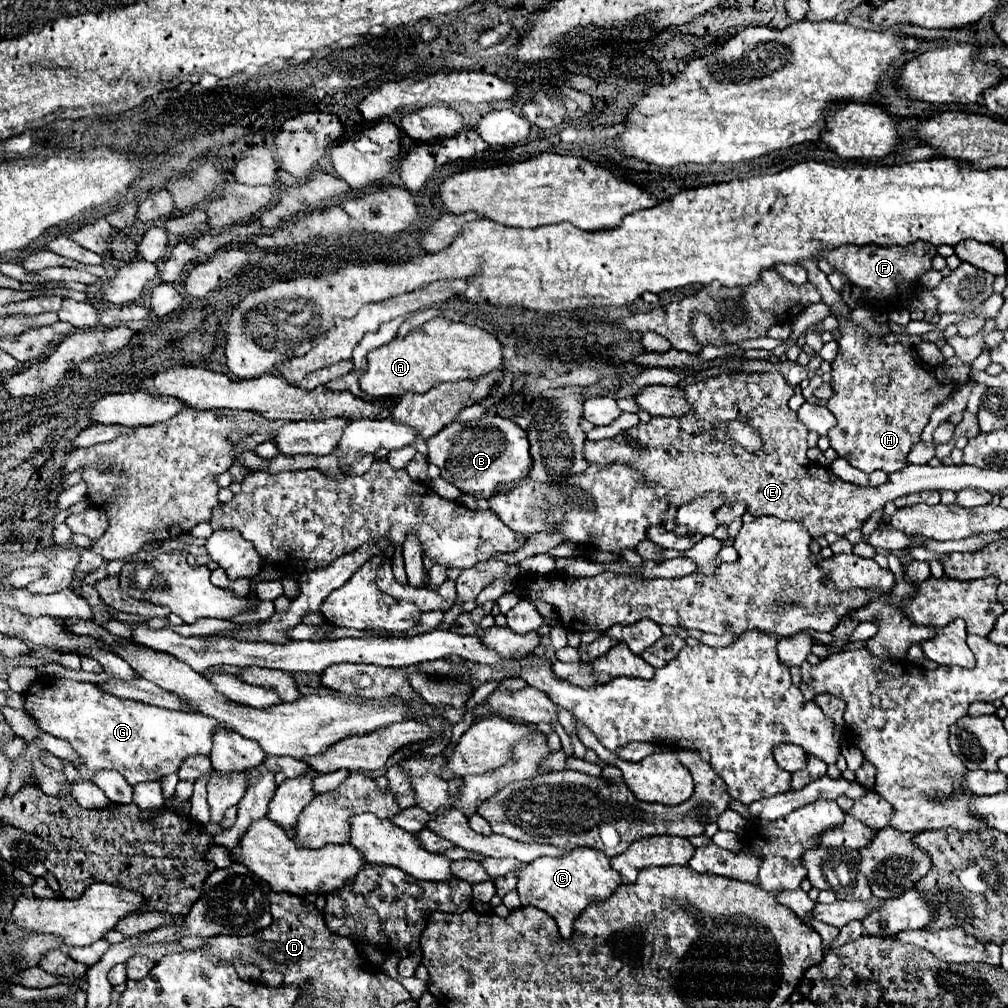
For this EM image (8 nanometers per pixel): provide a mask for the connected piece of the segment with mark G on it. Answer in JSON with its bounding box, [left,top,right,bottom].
[24,676,232,786]

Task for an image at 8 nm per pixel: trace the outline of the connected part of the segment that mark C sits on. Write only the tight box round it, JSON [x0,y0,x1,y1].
[518,848,620,938]

